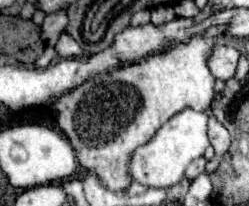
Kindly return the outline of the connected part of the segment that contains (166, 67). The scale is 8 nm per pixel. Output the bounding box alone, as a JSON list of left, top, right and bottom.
[54,23,228,189]

